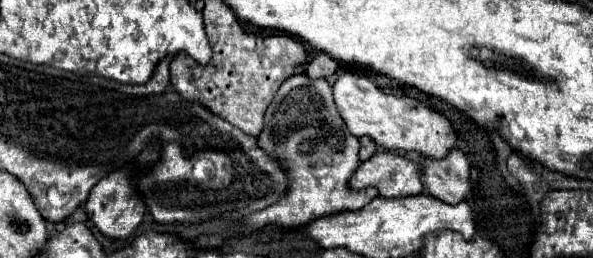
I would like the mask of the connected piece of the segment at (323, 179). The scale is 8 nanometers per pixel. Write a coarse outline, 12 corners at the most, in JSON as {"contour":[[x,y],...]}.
{"contour":[[305,74],[277,90],[261,150],[287,192],[245,218],[297,226],[379,196],[353,190],[359,140],[331,84]]}

